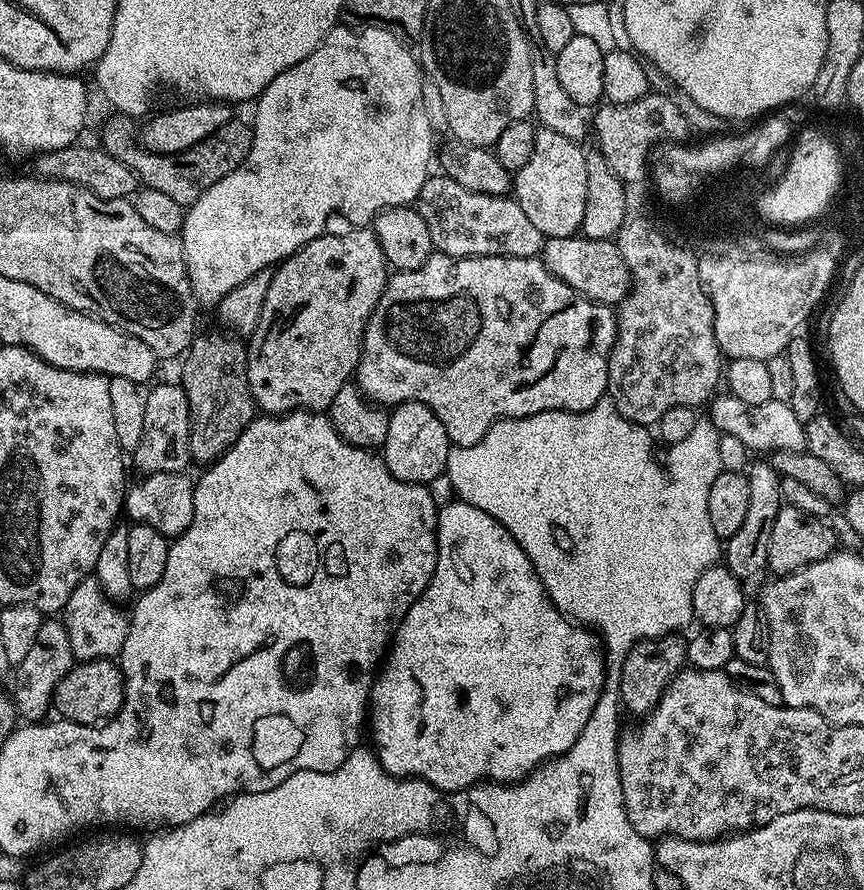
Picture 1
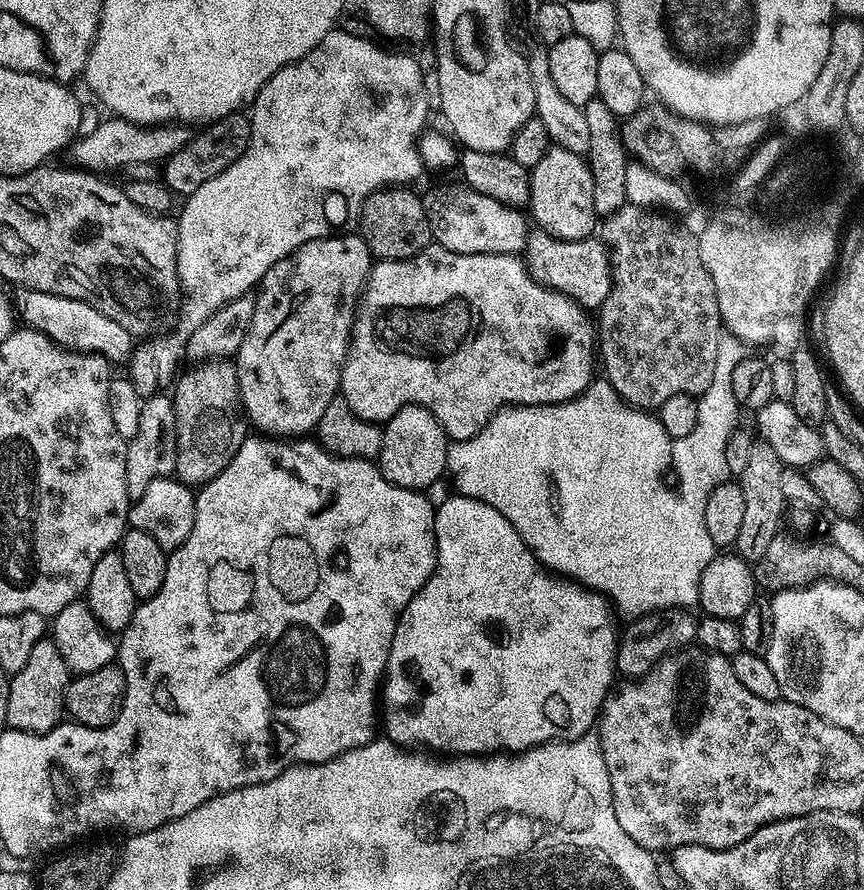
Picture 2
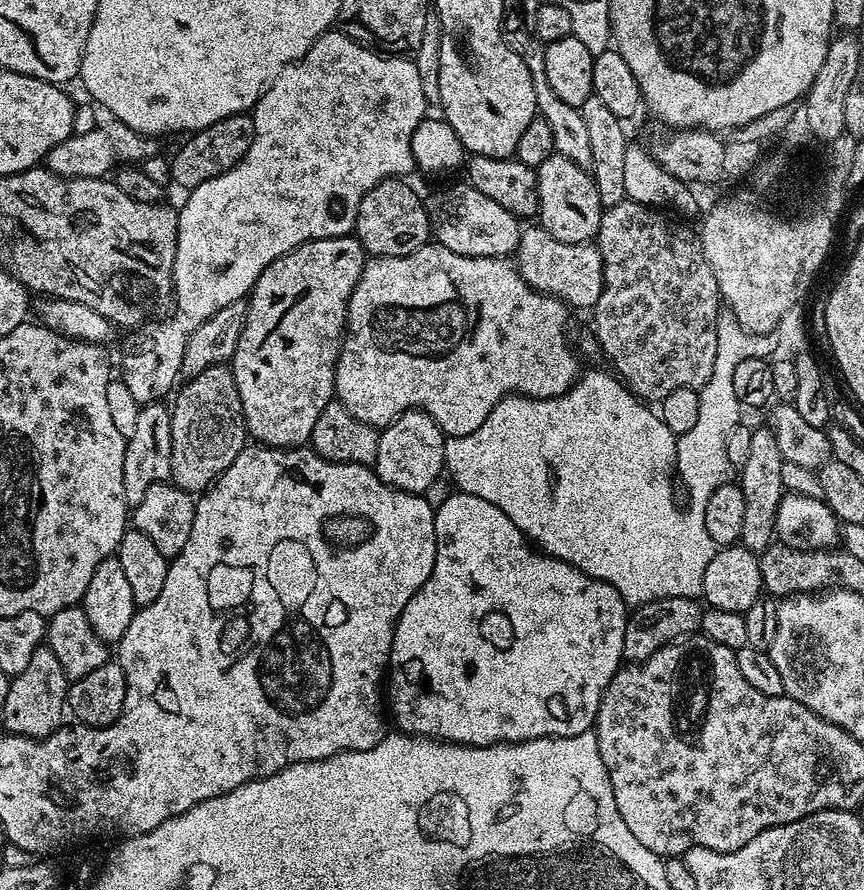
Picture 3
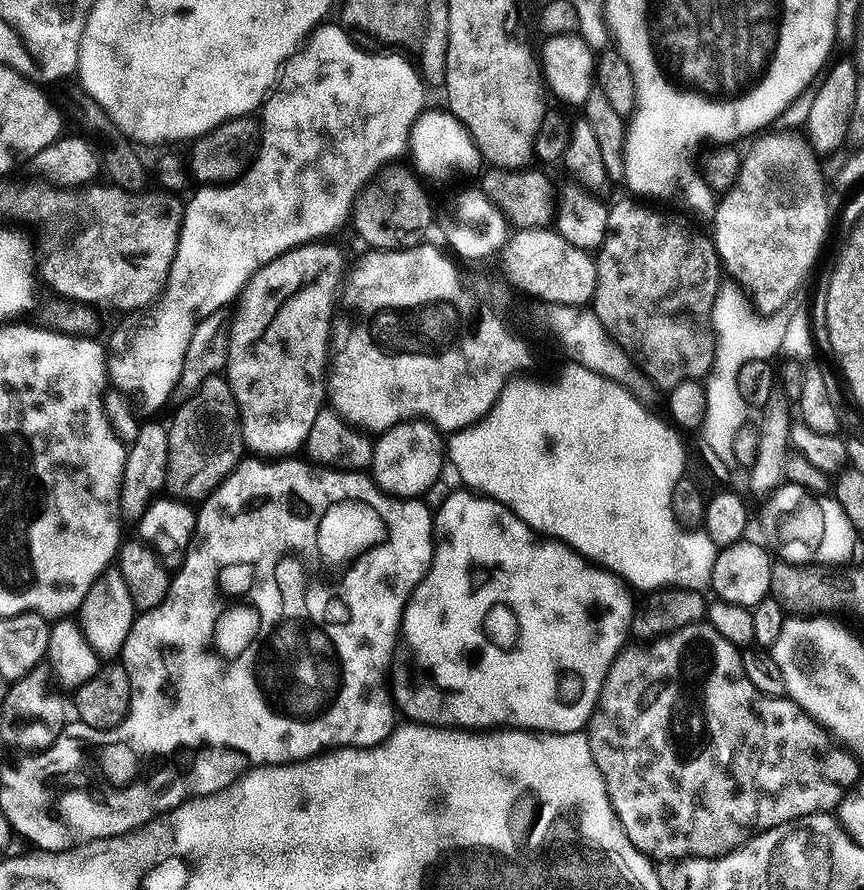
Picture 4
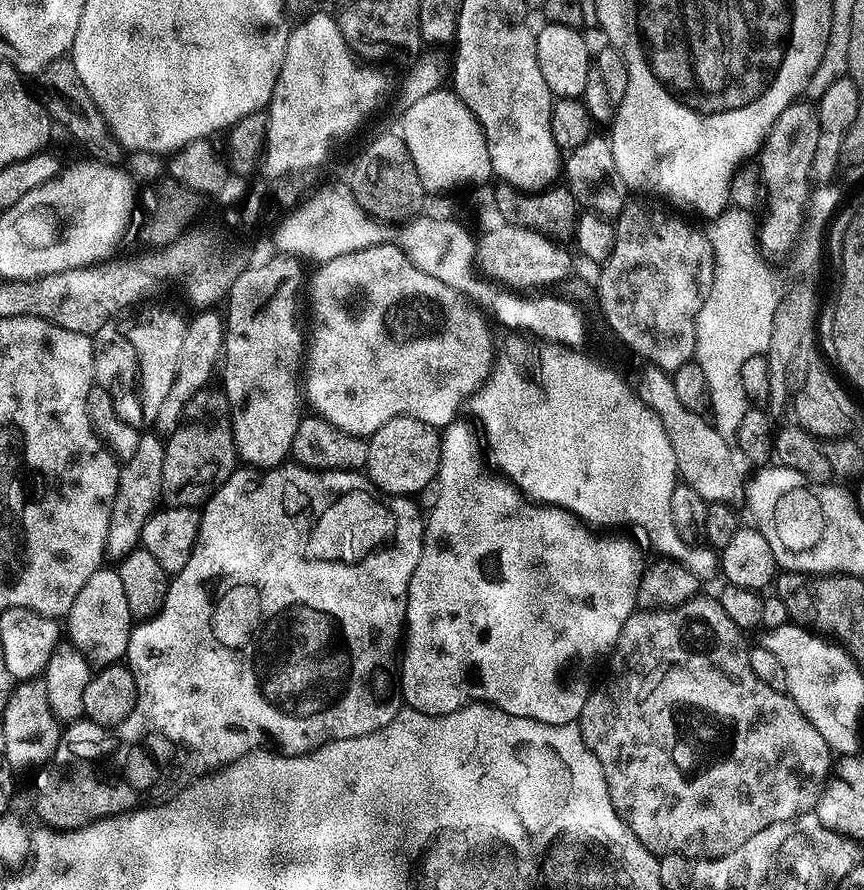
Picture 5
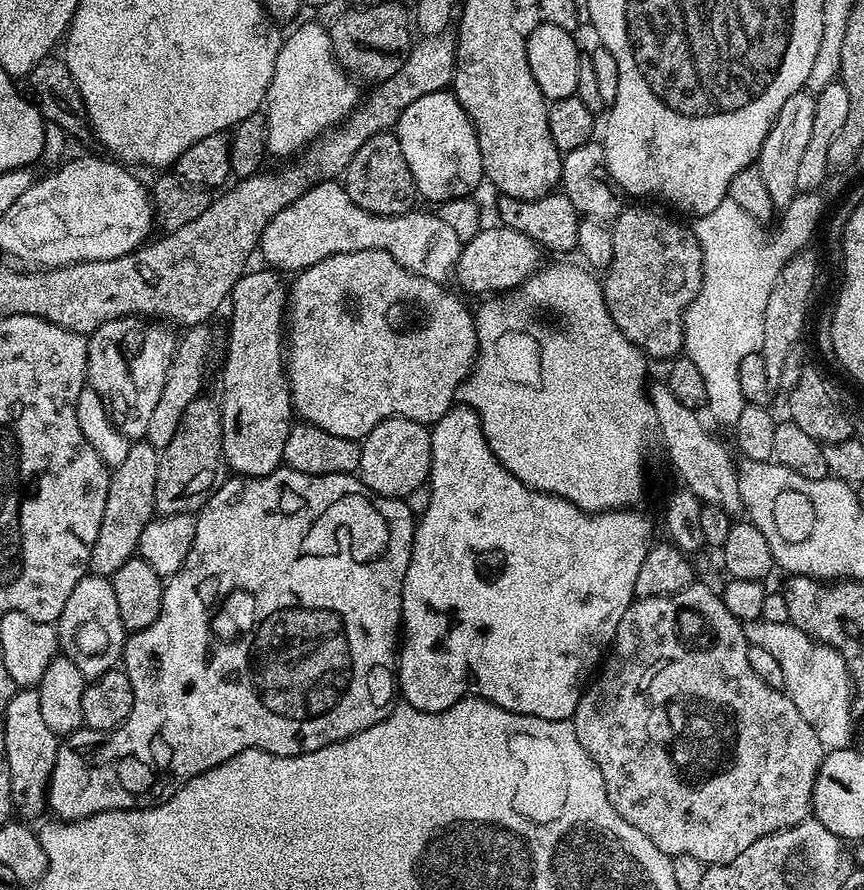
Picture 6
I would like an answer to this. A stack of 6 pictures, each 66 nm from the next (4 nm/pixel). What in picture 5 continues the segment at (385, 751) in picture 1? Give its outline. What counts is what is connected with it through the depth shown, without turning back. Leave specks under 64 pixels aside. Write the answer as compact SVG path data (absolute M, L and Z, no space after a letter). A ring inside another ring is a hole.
M460 423L449 424L440 437L438 479L442 482L442 491L438 503L427 513L422 558L418 560L418 566L410 578L408 605L404 615L406 643L398 660L399 695L411 711L431 716L445 716L467 707L468 704L489 704L518 718L530 718L547 724L577 723L582 714L582 706L586 706L586 698L594 687L592 671L595 670L596 663L600 659L601 663L616 647L622 634L622 626L626 626L626 618L637 611L636 595L642 568L636 565L636 552L624 542L598 540L566 512L527 502L510 484L499 477L487 476L478 456L480 444L477 433L475 436L466 425Z

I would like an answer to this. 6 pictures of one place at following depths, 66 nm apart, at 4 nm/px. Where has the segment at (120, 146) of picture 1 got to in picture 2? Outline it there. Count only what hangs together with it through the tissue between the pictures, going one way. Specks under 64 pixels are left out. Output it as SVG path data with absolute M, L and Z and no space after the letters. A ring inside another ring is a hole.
M233 114L224 116L221 120L209 123L205 132L197 131L192 140L178 154L174 154L168 160L163 161L164 179L162 184L169 192L177 197L186 198L198 190L198 186L203 186L210 182L210 178L218 178L226 166L238 162L250 142L252 125L249 117L244 114Z

